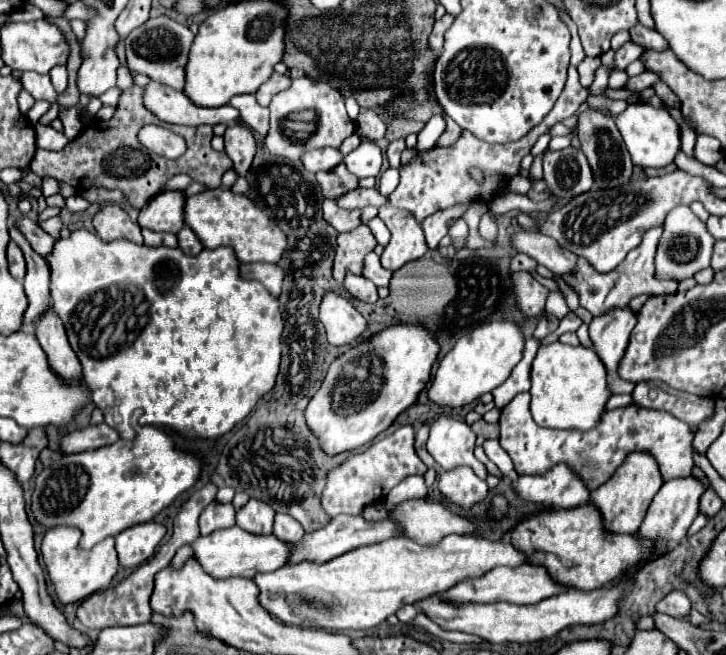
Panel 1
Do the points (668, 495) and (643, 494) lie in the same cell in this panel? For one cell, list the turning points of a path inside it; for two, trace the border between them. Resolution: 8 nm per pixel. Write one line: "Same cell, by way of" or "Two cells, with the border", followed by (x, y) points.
Two cells, with the border (637, 533), (656, 493), (665, 482)

